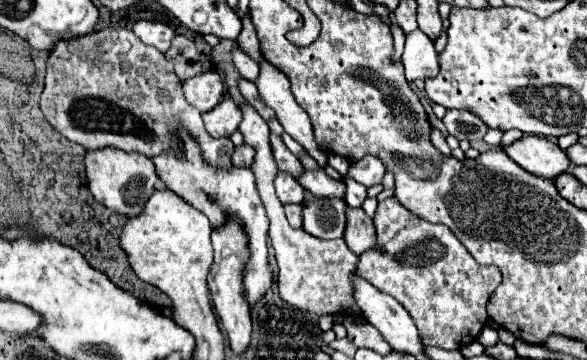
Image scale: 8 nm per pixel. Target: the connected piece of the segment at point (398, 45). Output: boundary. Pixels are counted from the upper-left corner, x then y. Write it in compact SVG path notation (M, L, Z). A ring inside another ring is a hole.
M392 24L390 26L390 30L393 36L394 46L395 46L393 60L399 60L404 50L405 34L397 24Z

